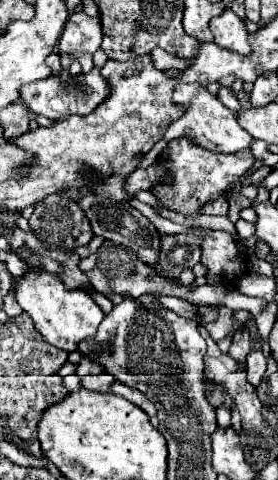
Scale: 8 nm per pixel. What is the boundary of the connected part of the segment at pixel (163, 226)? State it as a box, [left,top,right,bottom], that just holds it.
[129,197,189,235]

